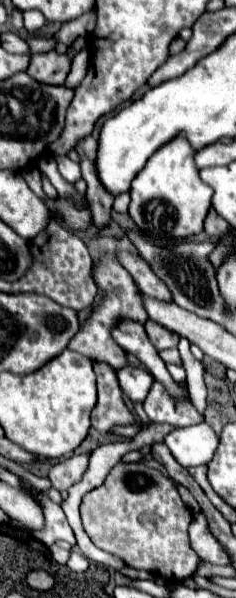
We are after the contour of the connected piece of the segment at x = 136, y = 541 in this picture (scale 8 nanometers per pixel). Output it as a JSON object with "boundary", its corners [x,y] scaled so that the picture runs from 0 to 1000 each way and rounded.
{"boundary":[[[496,774],[462,794],[445,798],[436,811],[377,821],[352,831],[343,841],[343,868],[352,868],[352,885],[377,895],[377,901],[436,921],[496,928],[504,935],[530,938],[530,945],[572,948],[572,952],[614,952],[648,962],[674,962],[691,968],[725,972],[767,972],[809,962],[826,962],[843,948],[843,931],[801,911],[801,875],[809,875],[809,855],[792,844],[767,838],[750,818],[716,801],[699,801],[674,788],[640,784],[631,778],[597,774]]]}

